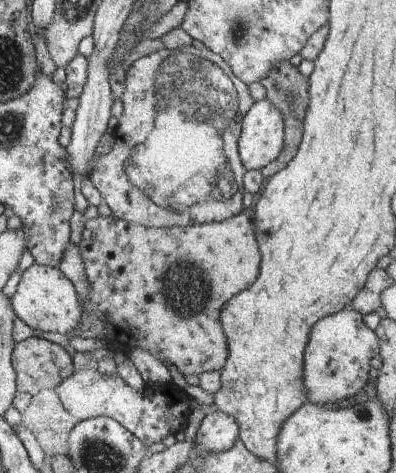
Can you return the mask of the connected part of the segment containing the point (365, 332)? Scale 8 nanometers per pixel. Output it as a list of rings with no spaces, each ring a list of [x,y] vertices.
[[[344,307],[317,320],[310,328],[303,348],[303,386],[307,388],[304,403],[332,406],[358,394],[366,384],[370,370],[368,362],[376,354],[378,341],[374,331],[366,327],[362,315],[352,307]]]

